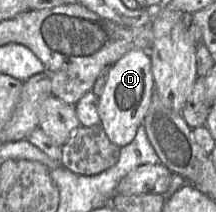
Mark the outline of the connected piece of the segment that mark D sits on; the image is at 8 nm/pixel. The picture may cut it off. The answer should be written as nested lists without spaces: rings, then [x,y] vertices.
[[[131,50],[111,66],[98,104],[100,125],[111,142],[121,148],[133,141],[151,104],[153,90],[151,59],[145,51]]]

